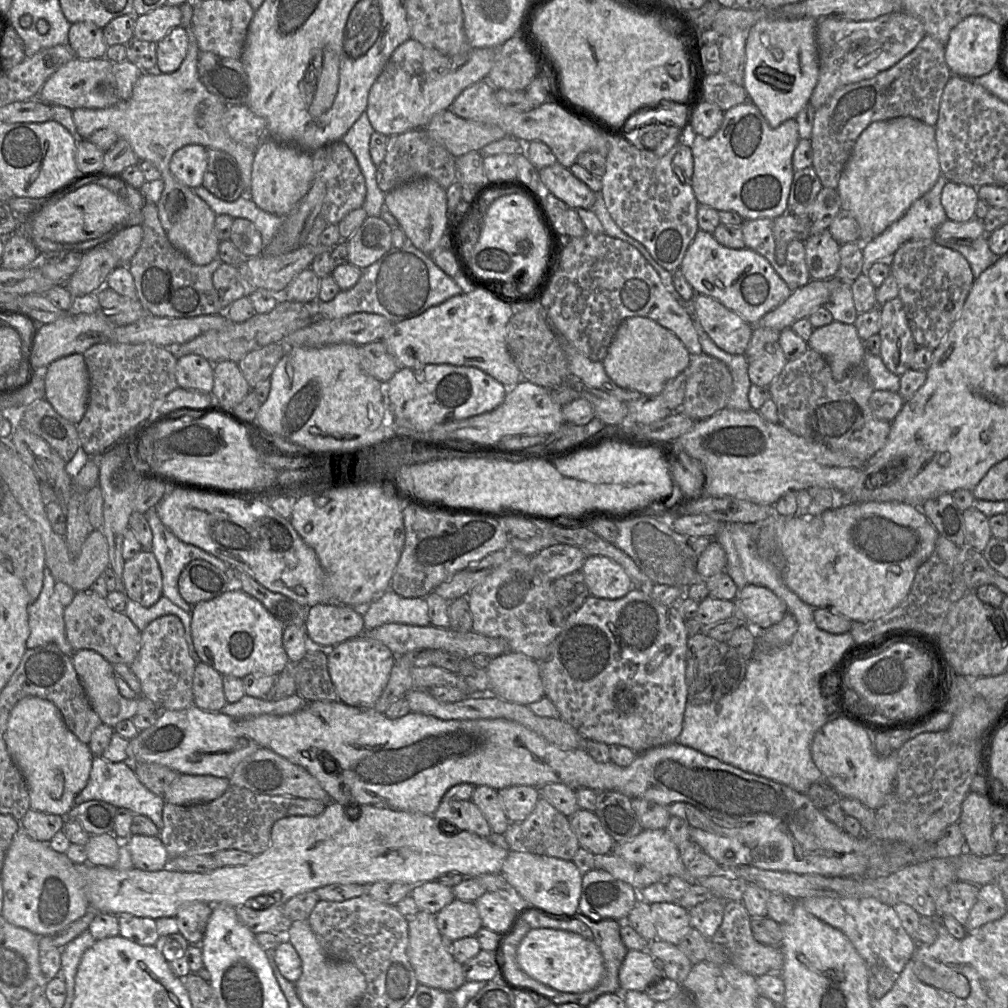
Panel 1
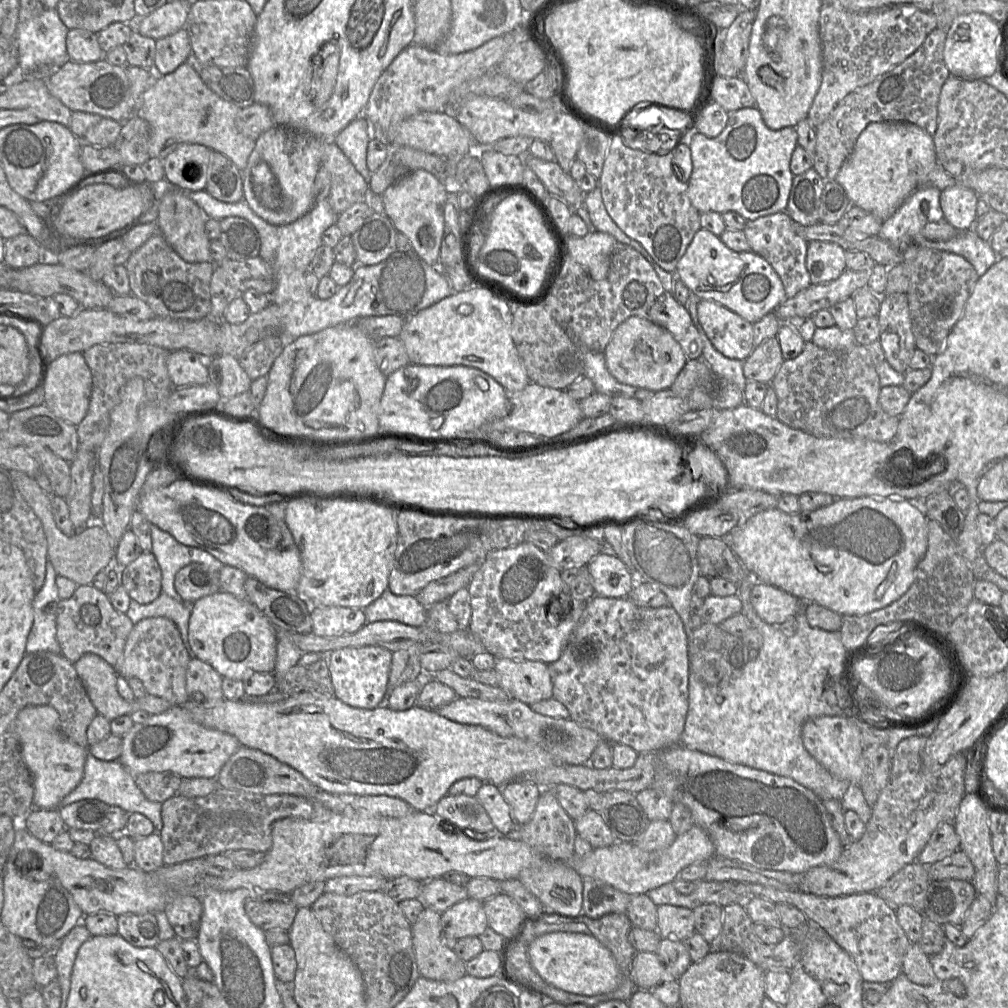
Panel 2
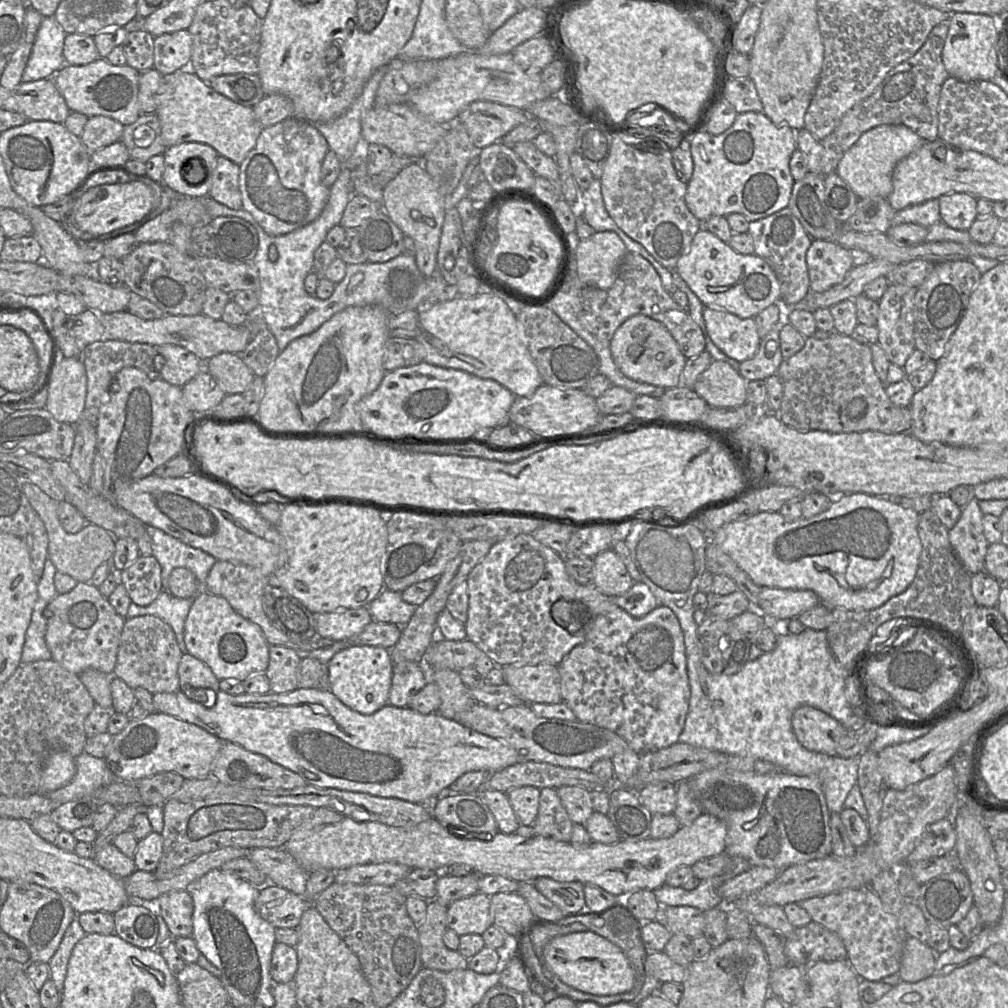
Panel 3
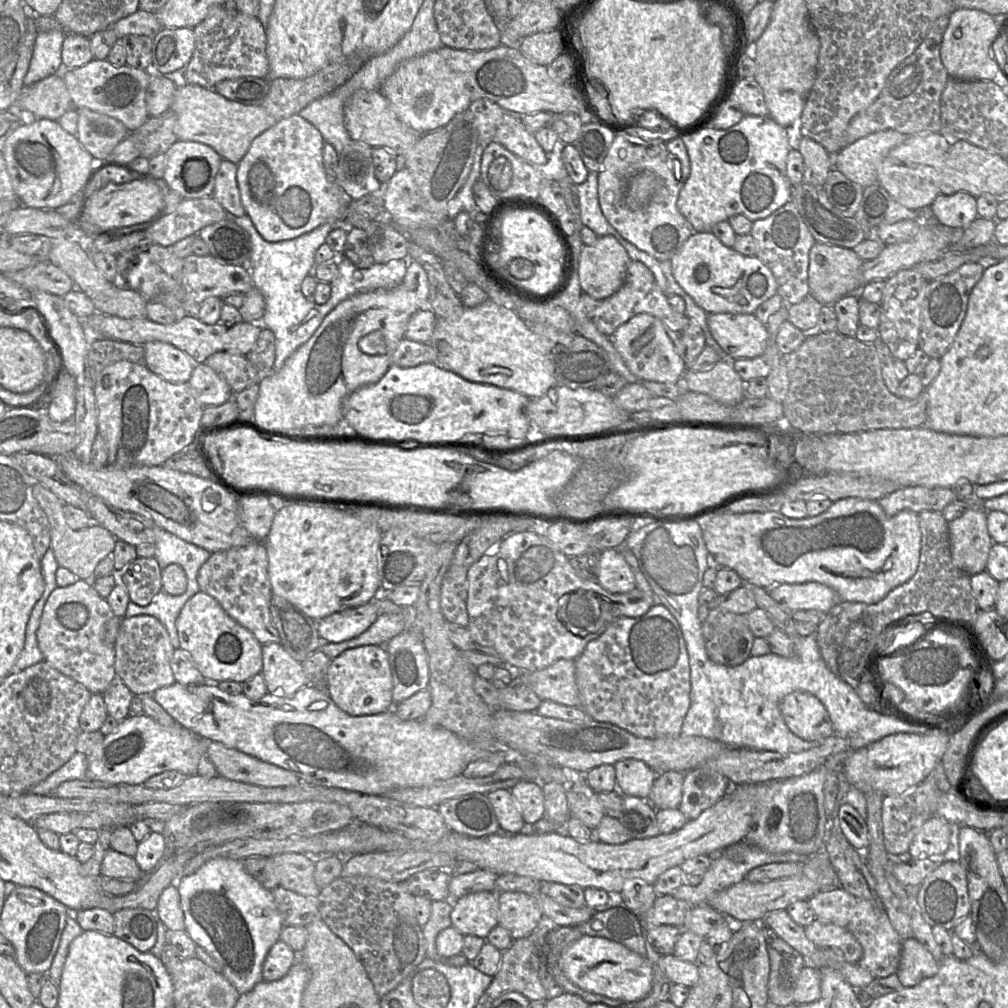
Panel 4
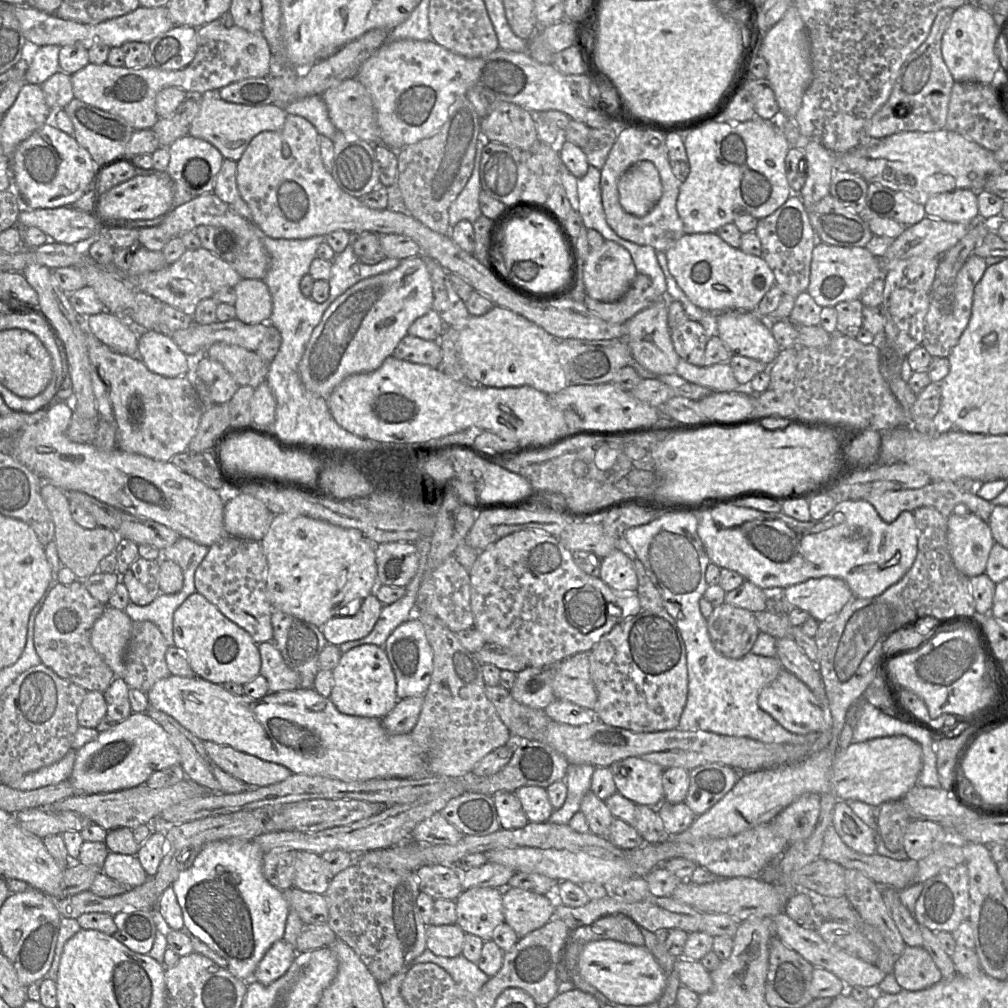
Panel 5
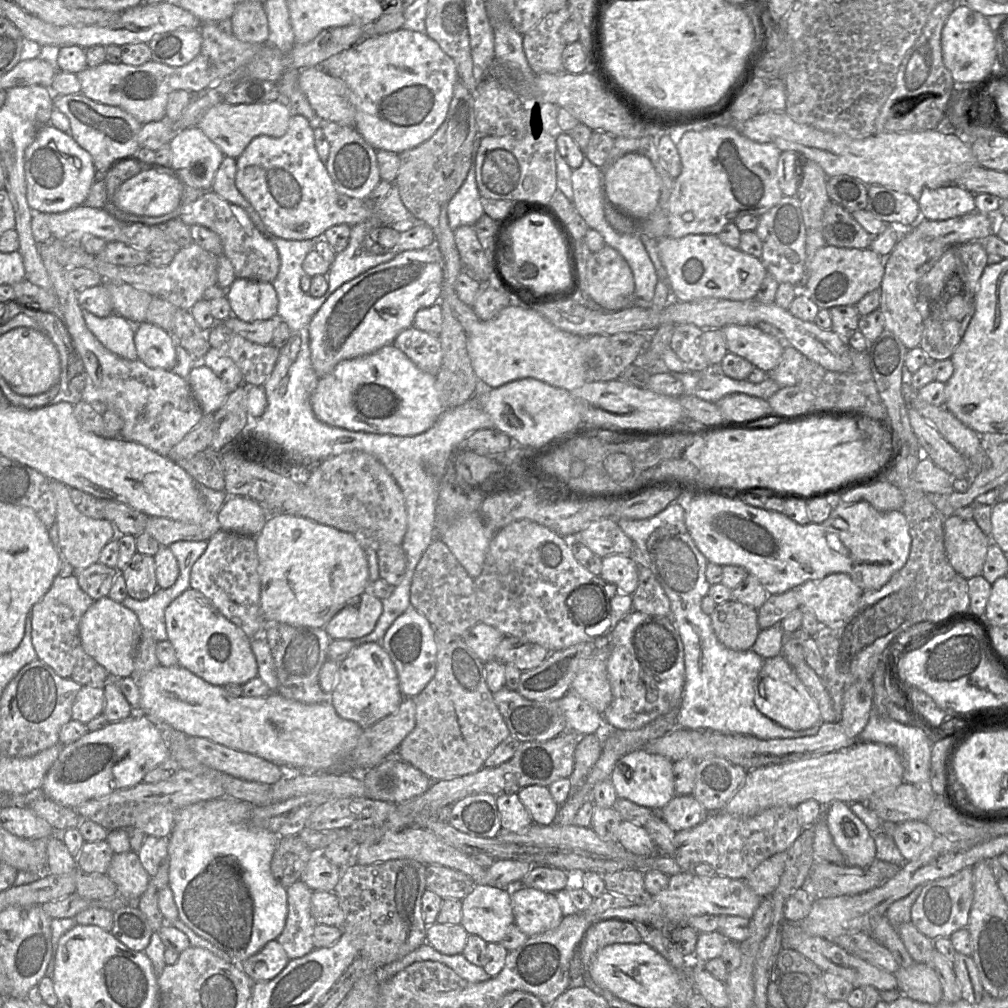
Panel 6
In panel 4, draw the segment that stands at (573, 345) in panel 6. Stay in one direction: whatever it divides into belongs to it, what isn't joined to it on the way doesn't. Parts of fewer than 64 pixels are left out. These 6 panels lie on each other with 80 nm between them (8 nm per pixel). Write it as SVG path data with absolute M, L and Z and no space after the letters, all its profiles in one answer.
M490 299L473 308L464 306L459 315L437 318L429 343L437 352L437 364L471 382L510 389L529 398L557 385L540 338L513 310Z

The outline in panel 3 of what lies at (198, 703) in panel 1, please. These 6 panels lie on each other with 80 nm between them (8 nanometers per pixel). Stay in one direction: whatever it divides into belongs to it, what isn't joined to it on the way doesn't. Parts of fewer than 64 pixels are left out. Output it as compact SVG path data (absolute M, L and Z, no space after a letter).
M183 653L178 666L180 688L185 693L187 688L208 688L219 690L219 679L201 660L191 654Z

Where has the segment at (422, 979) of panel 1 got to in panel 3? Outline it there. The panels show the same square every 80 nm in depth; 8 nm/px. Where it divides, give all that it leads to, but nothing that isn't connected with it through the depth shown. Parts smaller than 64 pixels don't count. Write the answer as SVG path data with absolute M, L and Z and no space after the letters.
M436 899L428 901L426 916L417 929L422 967L445 972L468 968L468 960L458 951L448 949L443 942L447 929L447 906Z

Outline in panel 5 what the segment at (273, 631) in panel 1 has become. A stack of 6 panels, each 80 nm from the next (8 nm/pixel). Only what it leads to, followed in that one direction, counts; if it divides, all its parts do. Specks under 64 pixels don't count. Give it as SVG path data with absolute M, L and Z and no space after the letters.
M198 592L189 595L173 614L174 646L182 649L195 676L215 684L245 684L260 673L261 658L256 643Z

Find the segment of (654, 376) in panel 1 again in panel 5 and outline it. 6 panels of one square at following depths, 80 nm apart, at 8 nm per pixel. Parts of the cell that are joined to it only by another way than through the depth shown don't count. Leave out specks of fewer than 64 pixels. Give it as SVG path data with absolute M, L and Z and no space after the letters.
M667 294L666 296L662 296L659 298L656 302L648 306L647 308L641 310L638 312L636 315L634 315L630 320L627 321L627 338L620 338L620 339L626 339L627 343L630 346L632 357L634 358L635 361L637 361L641 366L646 368L647 370L654 372L656 374L673 374L676 373L676 368L680 360L680 356L676 352L673 341L671 338L671 332L670 328L668 325L668 305L669 305L669 295Z

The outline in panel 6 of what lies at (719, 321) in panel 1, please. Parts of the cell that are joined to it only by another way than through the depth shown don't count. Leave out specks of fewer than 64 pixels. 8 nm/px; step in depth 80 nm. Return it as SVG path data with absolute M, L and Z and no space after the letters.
M728 325L722 331L728 352L743 357L765 372L772 372L779 364L784 345L757 326Z

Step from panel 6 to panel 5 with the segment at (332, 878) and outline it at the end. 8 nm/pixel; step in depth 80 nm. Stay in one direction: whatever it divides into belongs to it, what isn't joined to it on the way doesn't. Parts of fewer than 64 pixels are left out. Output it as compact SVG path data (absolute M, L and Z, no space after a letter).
M309 851L296 852L293 887L323 895L330 880L320 855Z

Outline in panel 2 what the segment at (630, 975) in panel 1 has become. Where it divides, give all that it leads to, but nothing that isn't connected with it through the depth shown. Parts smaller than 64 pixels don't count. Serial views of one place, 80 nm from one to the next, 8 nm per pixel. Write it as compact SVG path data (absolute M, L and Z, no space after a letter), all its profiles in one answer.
M637 952L632 961L631 978L637 989L653 990L654 987L675 980L657 953Z

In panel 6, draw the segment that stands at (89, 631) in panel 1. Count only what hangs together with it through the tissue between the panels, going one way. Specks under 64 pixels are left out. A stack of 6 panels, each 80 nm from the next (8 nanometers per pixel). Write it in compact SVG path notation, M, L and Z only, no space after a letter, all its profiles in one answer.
M58 575L47 593L32 607L32 644L38 660L50 666L57 675L71 679L82 686L104 688L113 679L108 671L83 649L79 624L94 600L78 584L75 575Z

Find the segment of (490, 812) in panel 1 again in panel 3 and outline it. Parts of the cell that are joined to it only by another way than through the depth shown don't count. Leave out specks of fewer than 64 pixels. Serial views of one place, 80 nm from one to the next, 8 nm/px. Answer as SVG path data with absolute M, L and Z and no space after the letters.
M482 790L479 795L492 812L498 831L505 834L515 833L521 824L510 804L507 793Z

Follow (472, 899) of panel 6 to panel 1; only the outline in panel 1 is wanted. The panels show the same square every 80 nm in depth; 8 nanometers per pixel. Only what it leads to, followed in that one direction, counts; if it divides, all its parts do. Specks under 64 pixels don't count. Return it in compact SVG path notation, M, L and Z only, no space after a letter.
M458 899L436 914L436 923L441 935L452 941L475 936L483 927L475 903Z

